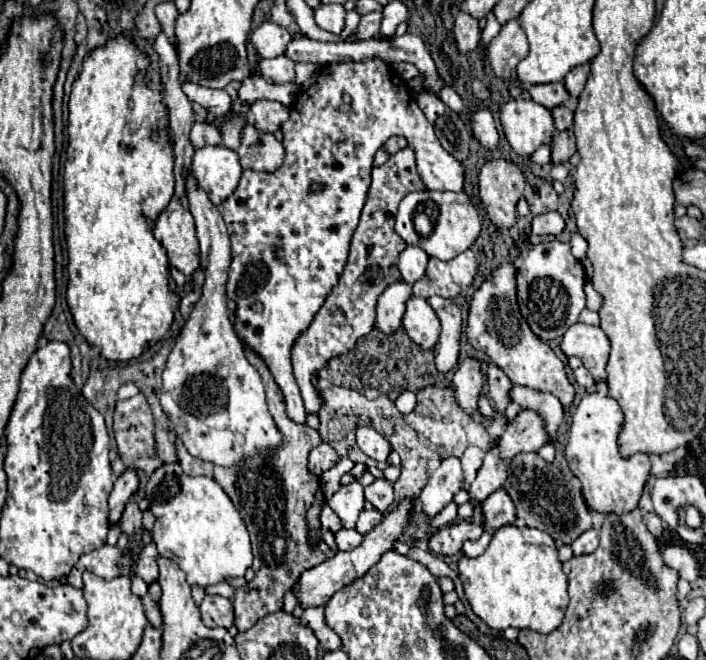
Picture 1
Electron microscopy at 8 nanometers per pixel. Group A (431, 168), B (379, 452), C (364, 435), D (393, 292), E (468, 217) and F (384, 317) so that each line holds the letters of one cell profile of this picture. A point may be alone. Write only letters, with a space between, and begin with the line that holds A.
A
B C
D F
E

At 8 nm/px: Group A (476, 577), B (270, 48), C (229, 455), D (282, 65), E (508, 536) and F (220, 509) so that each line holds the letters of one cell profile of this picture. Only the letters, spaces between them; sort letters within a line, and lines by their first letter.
A E
B
C
D
F

